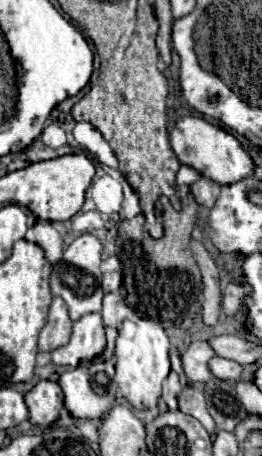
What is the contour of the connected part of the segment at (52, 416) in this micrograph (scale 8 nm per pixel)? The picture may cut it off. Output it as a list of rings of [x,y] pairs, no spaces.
[[[40,380],[28,394],[24,394],[24,400],[30,410],[30,422],[36,426],[50,426],[58,420],[64,394],[58,382]]]

